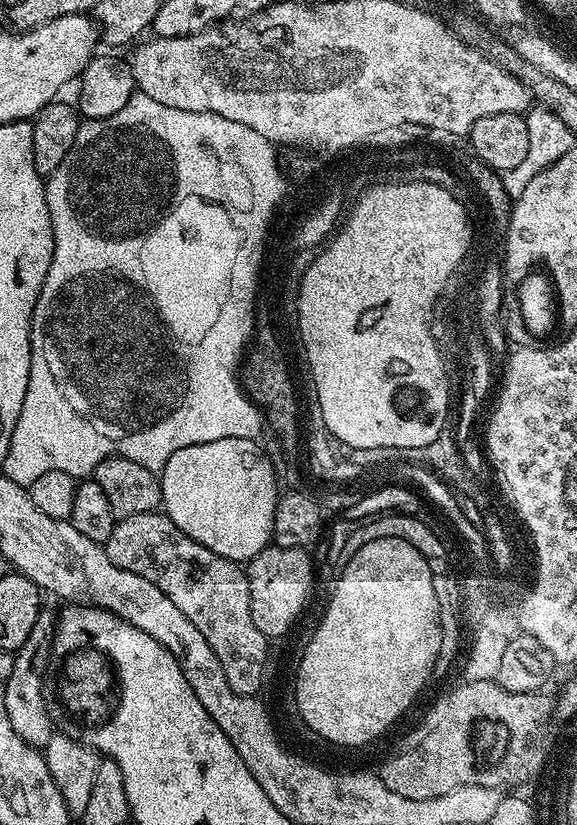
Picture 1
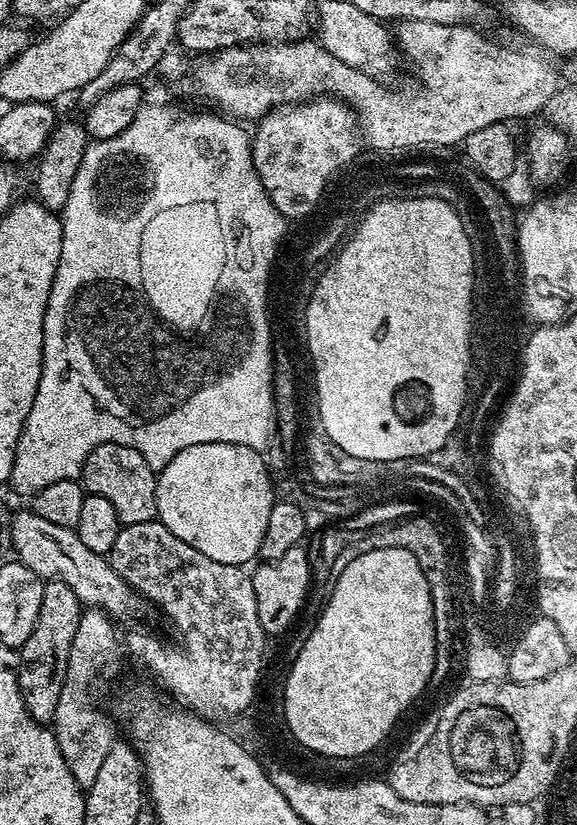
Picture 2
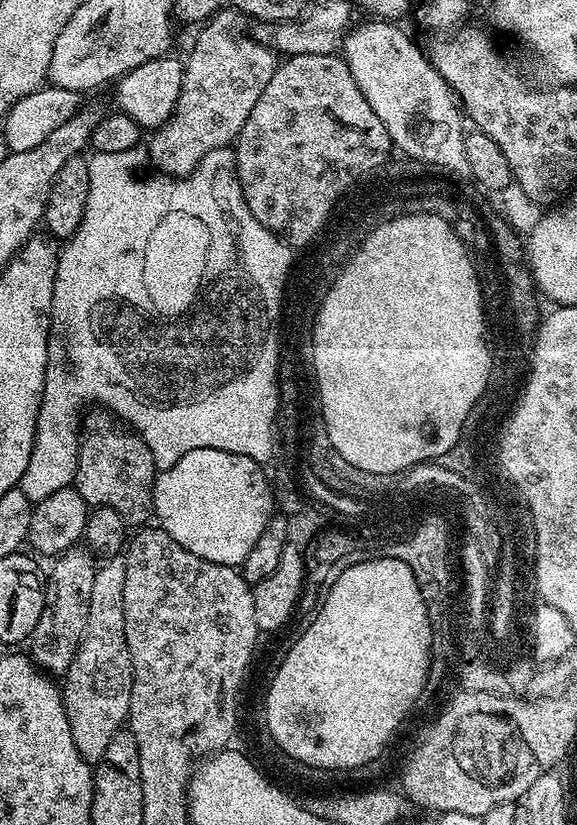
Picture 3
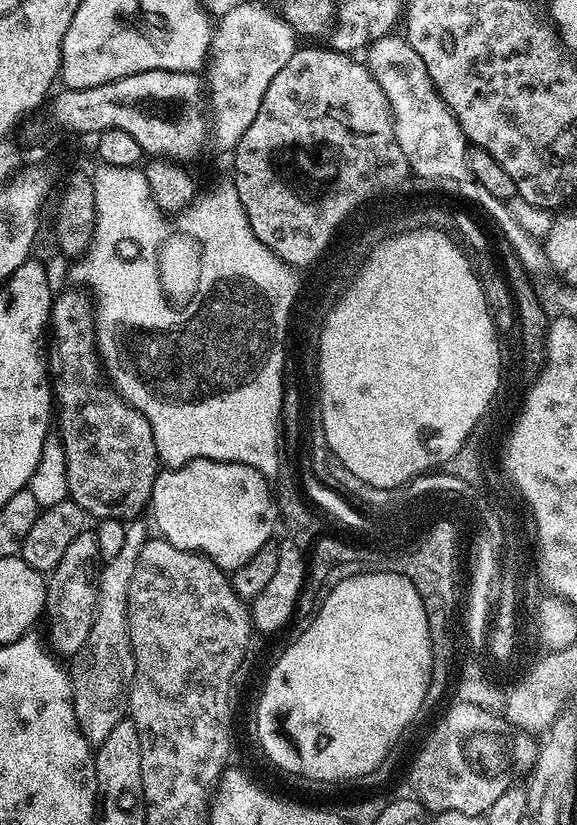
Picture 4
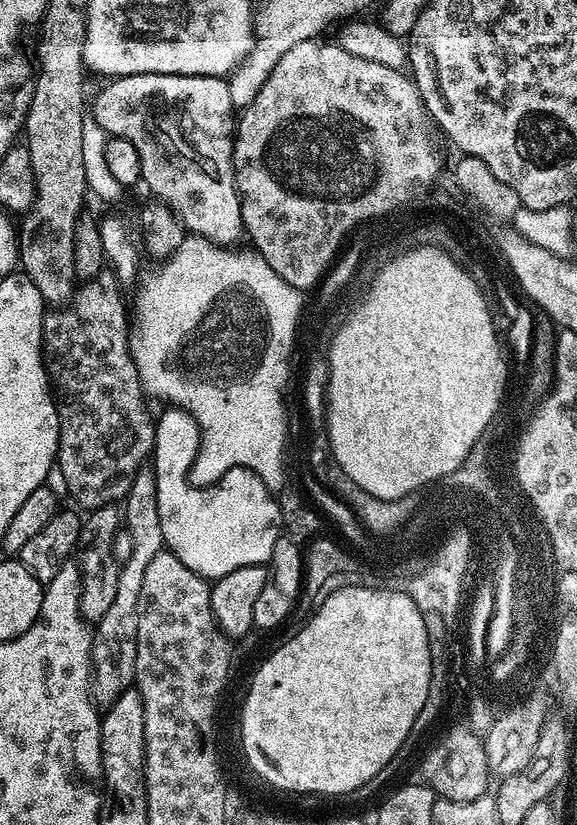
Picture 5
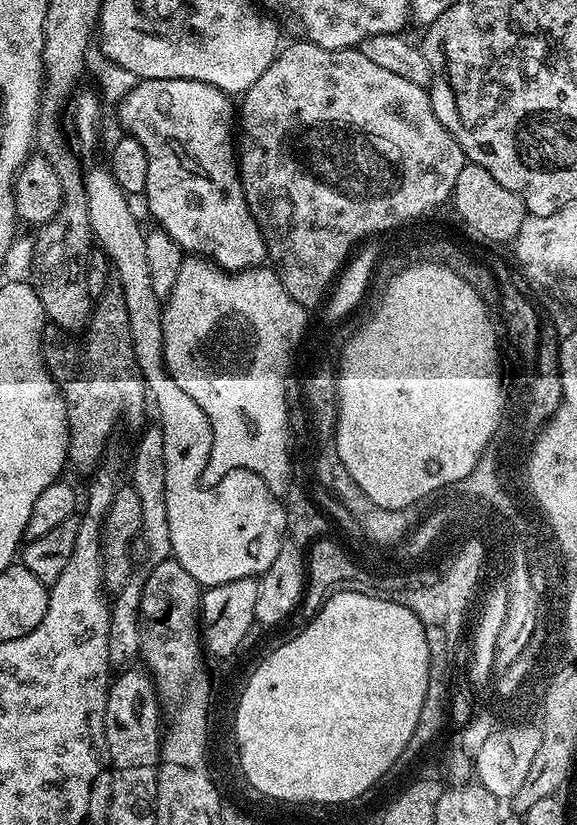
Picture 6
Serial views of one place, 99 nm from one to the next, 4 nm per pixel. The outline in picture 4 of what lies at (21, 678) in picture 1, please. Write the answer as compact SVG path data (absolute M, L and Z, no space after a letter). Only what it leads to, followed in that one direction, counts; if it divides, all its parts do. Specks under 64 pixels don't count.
M85 530L70 542L70 546L62 553L58 566L47 577L48 603L47 619L52 619L52 640L56 643L55 651L75 654L82 646L86 646L86 638L90 638L90 626L94 626L96 603L98 602L98 564L100 551L95 531Z

